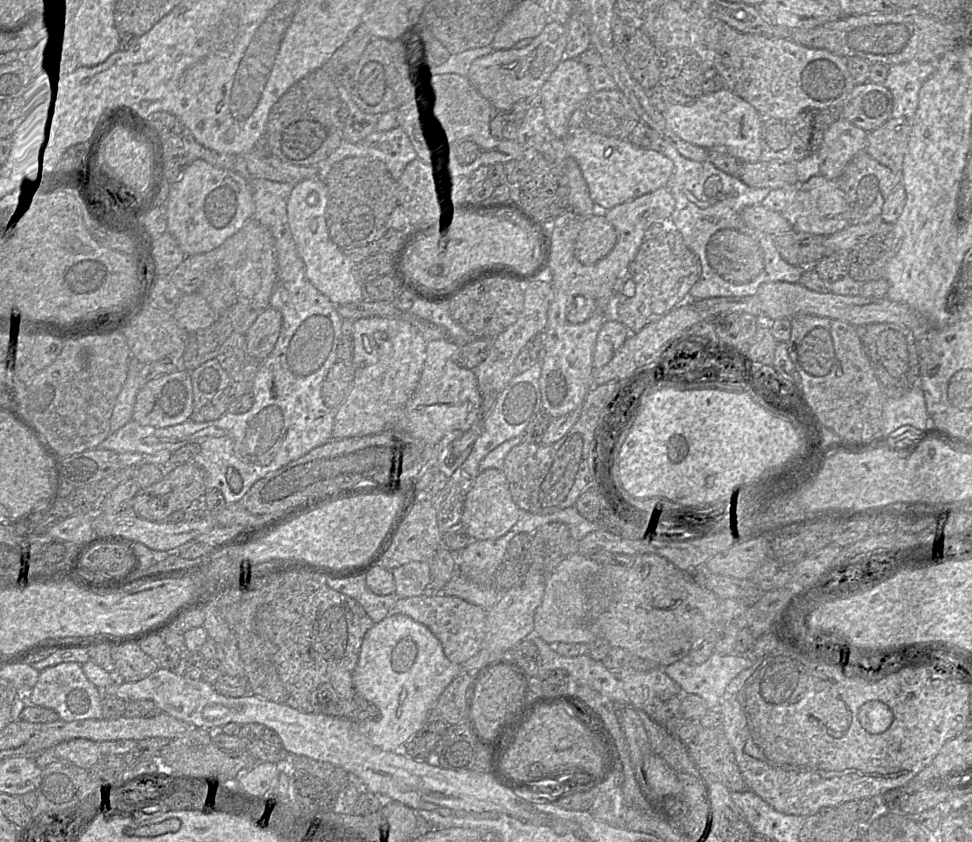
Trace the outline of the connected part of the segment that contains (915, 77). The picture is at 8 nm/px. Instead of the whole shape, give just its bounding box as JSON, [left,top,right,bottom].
[883,62,936,119]

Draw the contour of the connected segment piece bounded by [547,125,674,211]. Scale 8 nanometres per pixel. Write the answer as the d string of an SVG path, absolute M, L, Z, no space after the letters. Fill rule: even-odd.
M584 125L569 129L561 139L550 136L547 129L547 151L553 154L563 171L567 157L576 160L599 211L607 211L666 186L674 167L668 157L651 148L635 146L628 139L593 133Z

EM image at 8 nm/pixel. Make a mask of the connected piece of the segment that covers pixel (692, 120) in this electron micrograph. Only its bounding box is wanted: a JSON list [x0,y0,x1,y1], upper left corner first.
[663,88,763,162]

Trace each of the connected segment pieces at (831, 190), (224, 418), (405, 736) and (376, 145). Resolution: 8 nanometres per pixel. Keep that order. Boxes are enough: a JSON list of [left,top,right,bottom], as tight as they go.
[[782,175,851,236],[94,178,342,504],[353,614,466,751],[320,125,417,181]]

